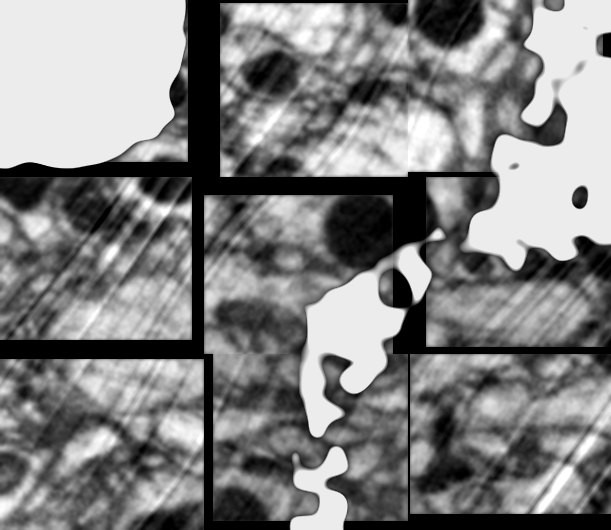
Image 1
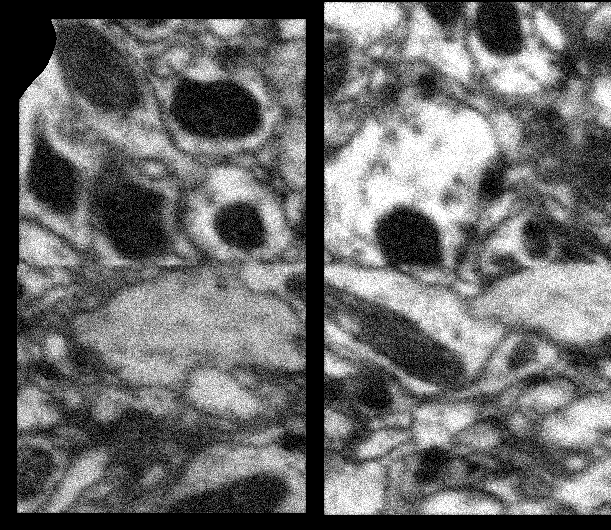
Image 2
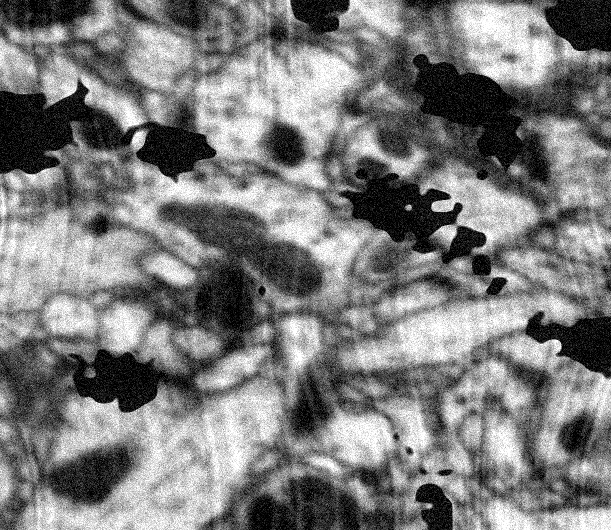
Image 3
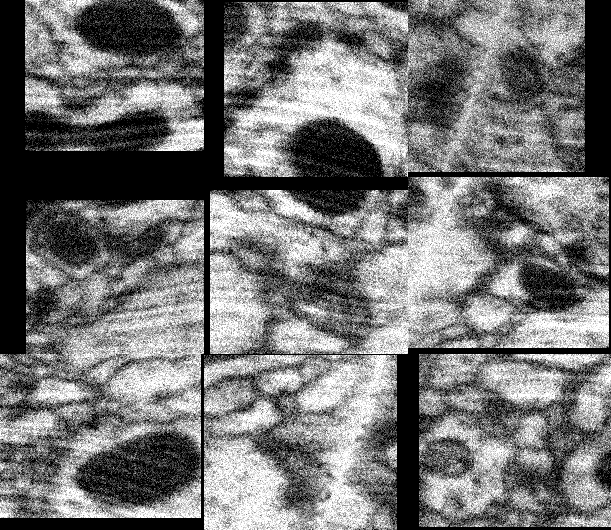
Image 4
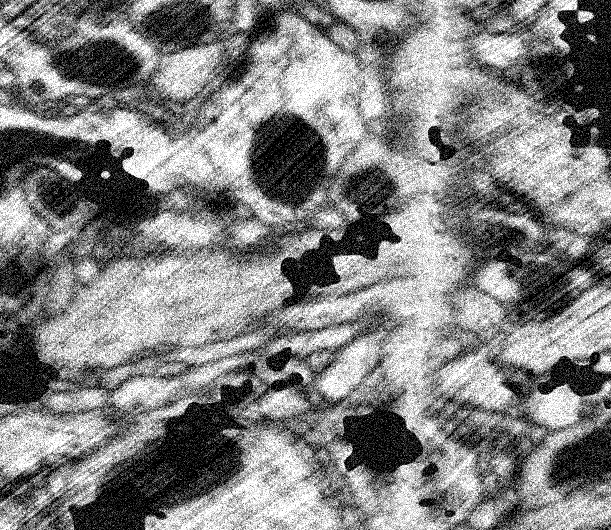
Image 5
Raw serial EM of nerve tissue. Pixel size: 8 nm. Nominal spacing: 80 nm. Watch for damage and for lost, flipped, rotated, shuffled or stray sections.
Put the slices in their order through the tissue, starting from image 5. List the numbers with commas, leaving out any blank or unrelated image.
5, 4, 1, 2, 3

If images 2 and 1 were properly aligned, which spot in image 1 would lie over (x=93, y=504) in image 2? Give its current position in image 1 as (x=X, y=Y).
(x=62, y=511)

